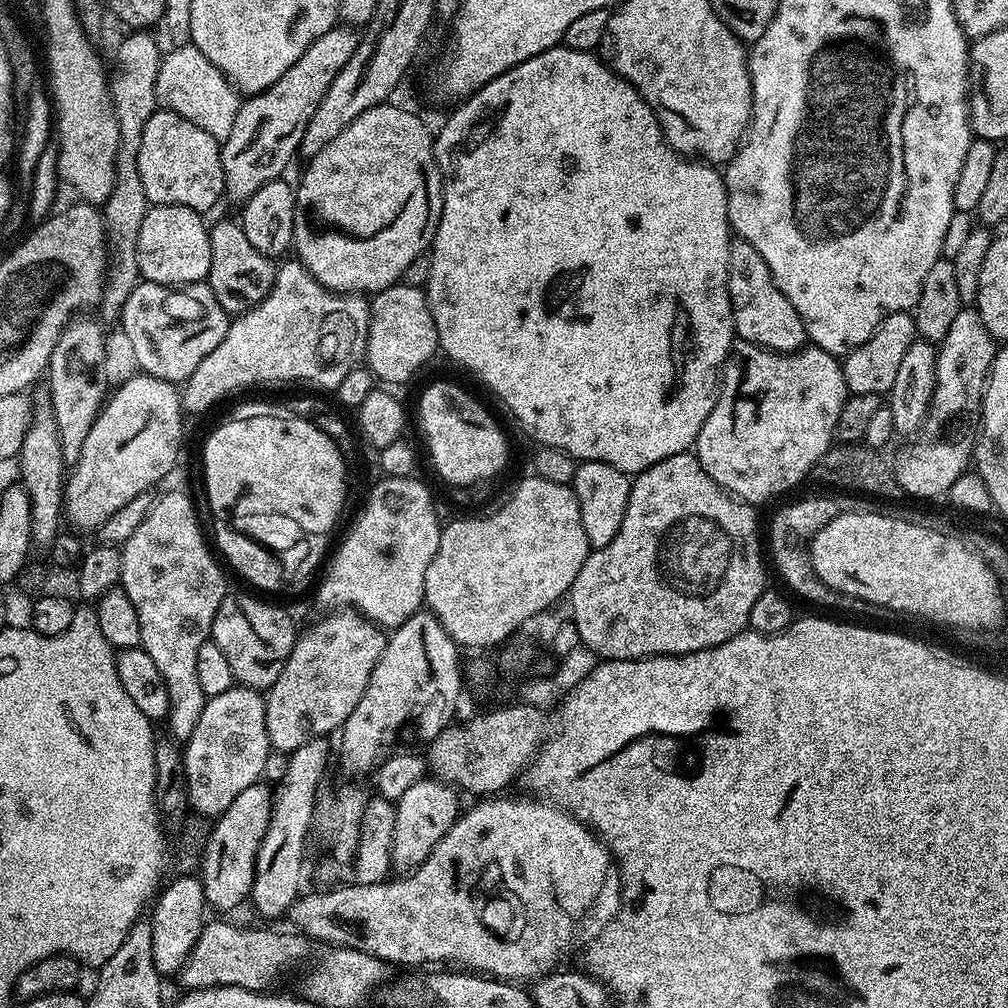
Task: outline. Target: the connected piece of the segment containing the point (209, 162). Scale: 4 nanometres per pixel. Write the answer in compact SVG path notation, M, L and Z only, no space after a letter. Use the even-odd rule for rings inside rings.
M158 110L146 122L142 130L142 146L138 146L138 175L142 178L142 190L146 190L149 205L177 204L190 206L196 212L208 214L208 211L225 195L224 171L222 170L221 141L216 140L202 126L194 126L182 114L167 110Z

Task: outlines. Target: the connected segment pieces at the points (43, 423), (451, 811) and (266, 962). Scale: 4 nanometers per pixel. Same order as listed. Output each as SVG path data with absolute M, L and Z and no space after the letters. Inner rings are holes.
M51 403L37 407L31 414L25 437L22 438L18 463L20 462L19 483L23 484L30 498L30 514L32 515L32 543L39 546L51 546L61 531L62 509L64 507L64 485L66 483L66 461L62 454L56 419L52 413Z
M425 778L414 782L402 798L394 801L394 838L392 839L392 868L397 873L411 872L438 846L438 842L452 828L462 811L457 789L443 780Z
M216 919L220 920L205 923L194 950L178 973L185 989L242 986L246 990L262 992L271 989L271 984L283 972L302 963L314 948L313 941L307 936L292 930L275 932L272 928L239 928L236 924L227 924L224 921L227 919Z

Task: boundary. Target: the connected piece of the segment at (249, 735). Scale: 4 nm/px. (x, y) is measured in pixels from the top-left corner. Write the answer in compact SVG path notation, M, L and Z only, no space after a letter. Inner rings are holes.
M233 686L227 692L205 699L202 718L194 726L194 734L183 745L184 779L188 781L191 811L204 816L221 816L246 790L257 783L268 764L270 745L264 721L264 700L259 691Z

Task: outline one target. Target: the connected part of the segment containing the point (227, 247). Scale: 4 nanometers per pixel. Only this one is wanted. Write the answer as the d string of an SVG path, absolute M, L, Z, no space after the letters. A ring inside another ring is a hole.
M235 219L220 220L211 225L210 238L210 270L206 281L208 289L218 298L218 306L229 314L249 312L258 302L262 302L270 294L276 281L277 265L273 257L264 256L254 246L240 228Z

